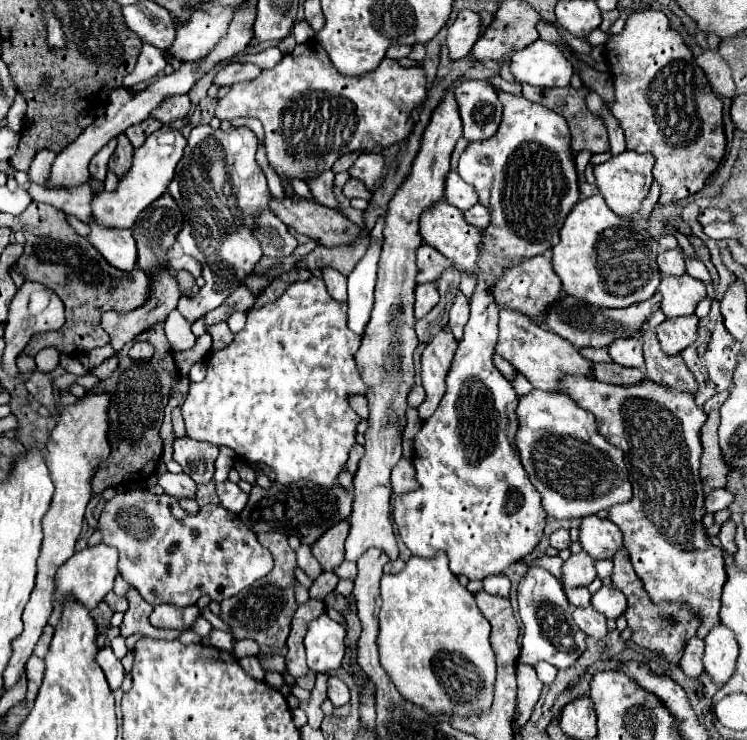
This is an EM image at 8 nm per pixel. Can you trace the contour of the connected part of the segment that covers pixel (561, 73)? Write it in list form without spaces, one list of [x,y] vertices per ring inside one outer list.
[[[535,41],[511,57],[511,73],[519,83],[537,87],[567,87],[573,65],[551,41]]]

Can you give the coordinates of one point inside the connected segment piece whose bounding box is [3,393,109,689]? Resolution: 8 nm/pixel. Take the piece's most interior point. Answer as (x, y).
(77, 445)

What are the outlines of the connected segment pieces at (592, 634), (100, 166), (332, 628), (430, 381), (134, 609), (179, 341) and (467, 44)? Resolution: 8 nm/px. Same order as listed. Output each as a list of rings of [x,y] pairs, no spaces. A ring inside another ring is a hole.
[[[585,607],[585,609],[575,609],[573,619],[579,625],[579,629],[593,641],[605,643],[607,639],[607,619],[601,617],[601,613],[595,613],[595,609]]]
[[[113,139],[109,145],[105,145],[105,147],[91,159],[91,179],[93,179],[93,181],[99,181],[99,183],[105,181],[107,161],[109,161],[109,157],[113,155],[113,151],[115,151],[115,139]]]
[[[327,613],[309,623],[305,637],[307,665],[311,671],[333,673],[341,667],[345,653],[345,627],[333,621]]]
[[[439,331],[435,339],[425,347],[421,355],[421,379],[425,387],[425,401],[419,405],[419,417],[427,419],[437,409],[443,393],[445,393],[445,375],[451,367],[455,349],[459,343],[455,343],[451,331]]]
[[[117,575],[115,579],[115,593],[125,595],[129,601],[129,609],[125,613],[125,619],[121,623],[121,635],[129,637],[133,633],[143,633],[155,639],[177,639],[182,631],[171,629],[155,629],[153,625],[149,625],[149,613],[153,611],[153,607],[143,601],[143,597],[139,595],[139,591],[135,587],[131,587],[121,575]]]
[[[177,309],[165,321],[165,335],[167,335],[173,351],[189,349],[195,343],[195,335],[191,331],[191,321],[187,321]]]
[[[465,9],[457,15],[451,27],[447,27],[447,49],[451,59],[463,59],[479,39],[479,15]]]

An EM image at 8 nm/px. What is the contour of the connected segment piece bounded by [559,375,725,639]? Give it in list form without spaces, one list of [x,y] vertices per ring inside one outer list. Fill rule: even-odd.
[[[567,375],[561,381],[561,391],[567,393],[579,407],[591,411],[597,419],[599,433],[615,447],[623,451],[625,465],[629,469],[629,481],[633,485],[633,497],[627,503],[613,505],[609,509],[609,521],[613,521],[623,531],[623,547],[629,553],[635,573],[645,585],[651,601],[657,603],[677,603],[685,605],[701,621],[697,637],[705,639],[709,629],[719,623],[721,591],[725,585],[725,565],[719,547],[713,547],[705,535],[701,517],[703,507],[703,483],[699,479],[699,457],[701,441],[699,429],[705,423],[705,411],[695,405],[693,393],[675,393],[673,389],[663,389],[655,381],[643,379],[635,385],[609,385],[599,383],[593,377]]]

